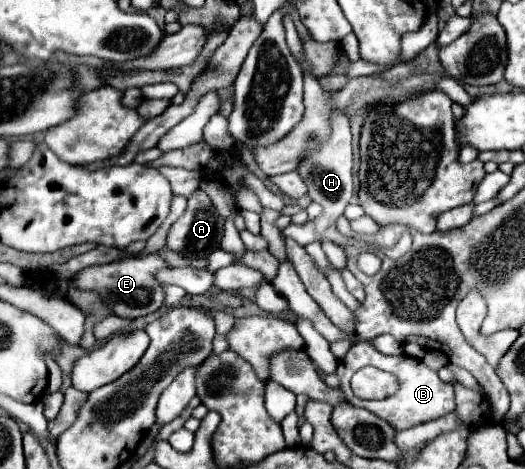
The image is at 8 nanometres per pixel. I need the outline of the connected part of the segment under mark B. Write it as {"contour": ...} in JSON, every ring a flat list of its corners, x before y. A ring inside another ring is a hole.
{"contour":[[360,341,354,347,350,347,346,357,338,363,336,375,340,379,340,389,346,393,348,403,352,403,354,407,364,407,364,409,372,411,380,419,384,419,390,425,394,425,398,431,410,429,410,427,414,427,418,423,426,423,426,421,438,419,442,415,448,415,456,407,454,405,454,389,452,389,452,385,444,383,438,377,436,371,428,369,420,359,414,359,414,357,408,357,408,355,382,355,372,345,372,341],[366,365,374,365,376,369,382,369,382,371,388,371,388,373,396,375,398,385,400,385,398,391,394,395,390,395,386,401,362,401,362,399,356,399,352,389,350,389,350,379,360,367,366,367]]}

